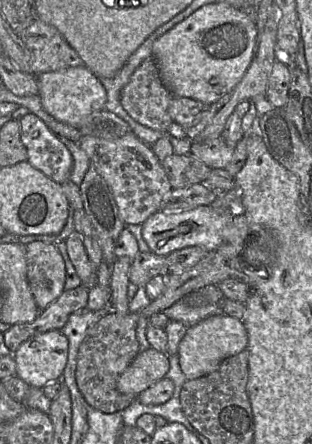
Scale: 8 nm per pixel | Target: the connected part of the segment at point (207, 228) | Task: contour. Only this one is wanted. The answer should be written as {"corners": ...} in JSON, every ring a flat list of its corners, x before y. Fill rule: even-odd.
{"corners":[[210,205,177,212,159,210,142,224,142,238,151,252,160,256,167,256,176,250,191,246,212,252,222,244,224,229,236,212,227,208,213,208]]}

